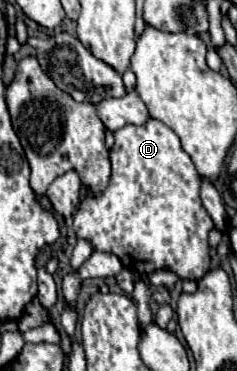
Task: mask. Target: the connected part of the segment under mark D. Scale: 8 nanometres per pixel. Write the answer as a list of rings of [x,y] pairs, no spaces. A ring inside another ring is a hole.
[[[149,119],[143,125],[125,125],[115,131],[115,143],[109,151],[109,159],[109,185],[99,195],[87,195],[74,215],[73,228],[77,237],[91,241],[95,251],[115,253],[123,267],[133,273],[149,275],[159,269],[169,269],[181,279],[199,281],[211,267],[207,235],[215,225],[197,195],[199,173],[191,157],[181,149],[179,137],[157,119]]]

